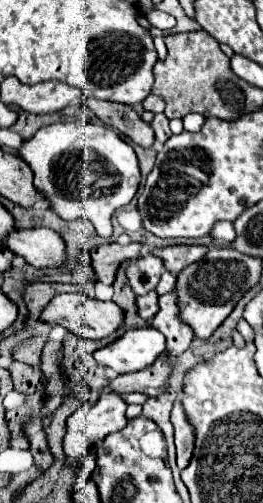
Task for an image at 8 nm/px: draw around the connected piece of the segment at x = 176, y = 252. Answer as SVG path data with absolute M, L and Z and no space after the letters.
M167 246L167 248L155 248L151 250L153 256L159 256L165 264L165 270L171 274L179 274L185 266L201 260L207 254L209 248L205 246Z

